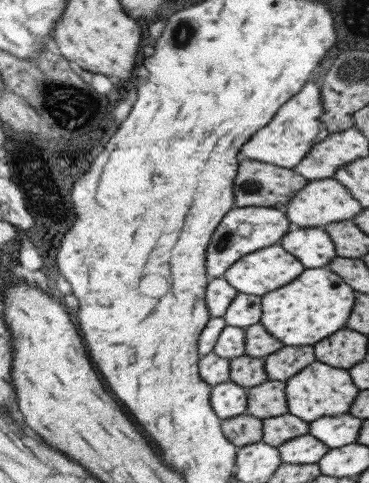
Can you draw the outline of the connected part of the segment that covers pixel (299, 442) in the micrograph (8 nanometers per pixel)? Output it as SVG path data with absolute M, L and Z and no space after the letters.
M310 434L292 437L277 446L280 462L284 464L312 464L329 448Z

